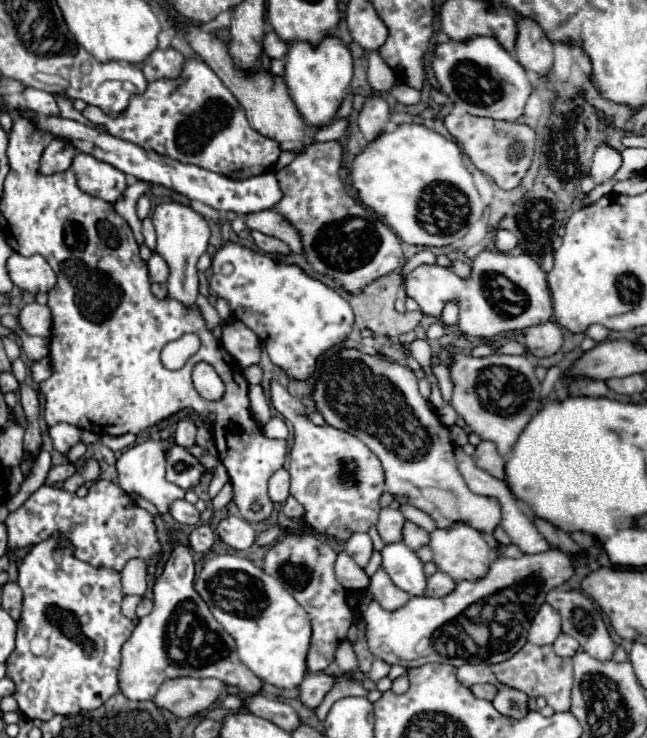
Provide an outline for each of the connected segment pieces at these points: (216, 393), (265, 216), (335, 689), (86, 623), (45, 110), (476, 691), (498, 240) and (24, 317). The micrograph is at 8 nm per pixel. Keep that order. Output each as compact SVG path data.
M197 363L193 369L193 383L201 397L219 401L223 397L223 381L217 377L215 369L207 363Z
M273 209L245 215L245 223L247 223L247 229L257 229L265 235L273 235L285 241L293 253L303 253L303 243L299 241L299 233L295 233L295 227Z
M339 675L335 685L331 687L331 691L325 695L323 703L315 709L315 715L319 717L319 721L323 721L327 717L327 711L331 709L331 705L341 699L341 697L349 697L349 695L367 695L367 689L361 687L361 683L349 679L347 675Z
M51 537L39 545L35 545L33 549L29 549L27 557L23 559L21 567L19 567L19 577L17 577L19 587L23 589L23 611L21 617L17 621L17 641L15 641L15 649L7 659L7 677L15 683L15 693L13 697L19 703L19 711L29 717L29 719L41 719L41 721L49 721L53 715L75 715L79 711L91 711L97 709L99 705L103 705L111 695L115 695L119 691L119 681L117 681L117 671L119 671L119 659L121 659L121 647L127 641L127 637L131 637L133 633L133 623L131 619L123 617L121 613L121 577L117 571L113 569L97 569L91 567L89 563L83 563L79 559L75 559L73 555L73 545L63 539L63 537Z
M27 87L27 89L23 89L23 99L25 99L25 107L39 113L39 115L59 115L57 101L47 91Z
M473 685L471 687L471 691L473 691L473 695L477 695L477 697L481 697L481 699L493 699L495 695L497 695L497 687L495 685Z
M499 229L495 233L495 247L503 253L507 251L513 251L517 247L517 237L511 233L511 231L505 231L505 229Z
M25 305L23 311L19 311L19 325L29 335L41 335L49 337L51 331L51 311L47 305Z

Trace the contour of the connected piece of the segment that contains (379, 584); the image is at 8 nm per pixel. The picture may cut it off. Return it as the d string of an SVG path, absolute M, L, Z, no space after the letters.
M377 569L375 575L371 577L369 591L371 591L373 599L379 601L379 605L383 605L383 609L387 609L387 611L401 609L411 599L409 593L405 593L393 585L393 581L387 577L387 573L383 569Z

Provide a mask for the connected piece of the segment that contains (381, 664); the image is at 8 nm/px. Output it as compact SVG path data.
M375 659L373 665L371 665L371 679L379 681L381 677L387 677L387 673L389 673L389 665L381 659Z

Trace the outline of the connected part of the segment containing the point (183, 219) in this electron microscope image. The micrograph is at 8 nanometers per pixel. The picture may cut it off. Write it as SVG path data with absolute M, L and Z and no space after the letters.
M179 203L157 205L151 219L153 219L155 231L157 231L157 249L155 251L167 261L167 267L169 267L169 279L167 279L169 297L181 301L183 305L193 305L197 299L197 293L199 293L197 291L199 289L197 261L207 251L209 225L191 207L179 205Z

